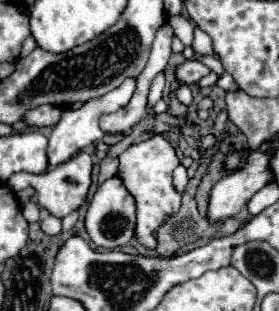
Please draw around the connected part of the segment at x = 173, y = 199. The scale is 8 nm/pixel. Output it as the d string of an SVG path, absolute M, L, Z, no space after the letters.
M153 135L147 141L131 145L127 151L121 153L119 159L121 159L119 175L121 175L127 191L137 201L137 231L135 231L135 235L141 241L141 245L155 249L157 247L157 241L155 241L157 227L169 215L177 213L181 207L181 193L177 193L177 189L173 187L173 181L171 181L171 173L179 165L179 157L177 157L175 149L171 147L171 143L163 135Z

